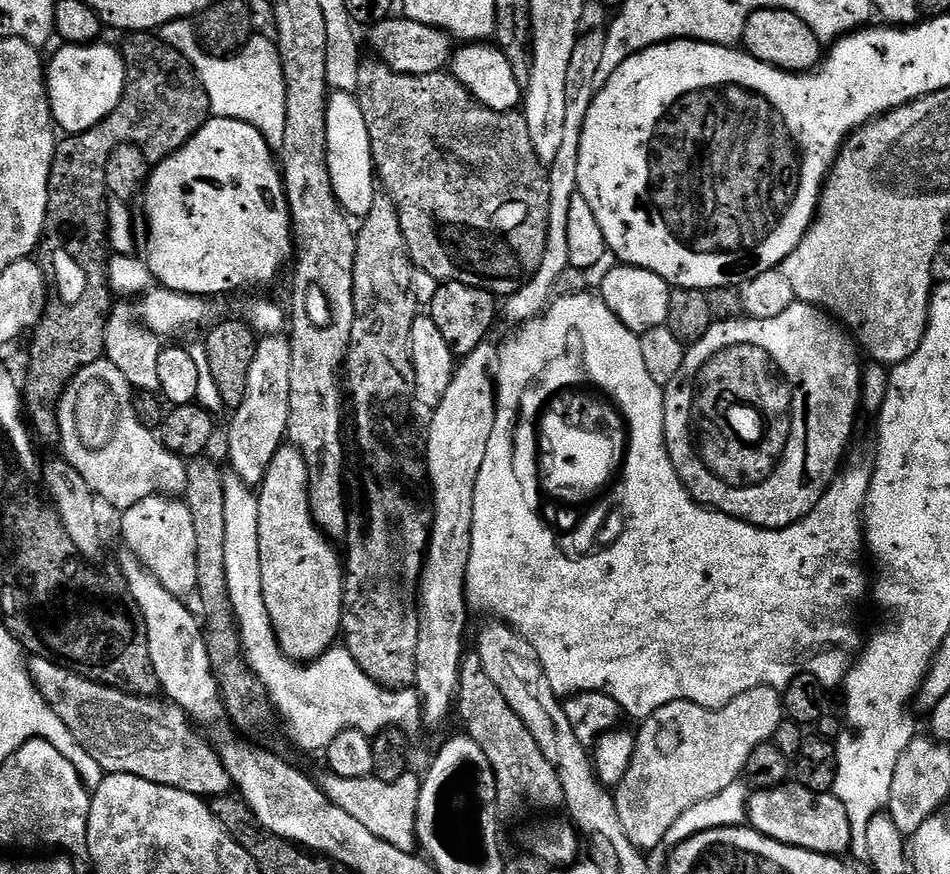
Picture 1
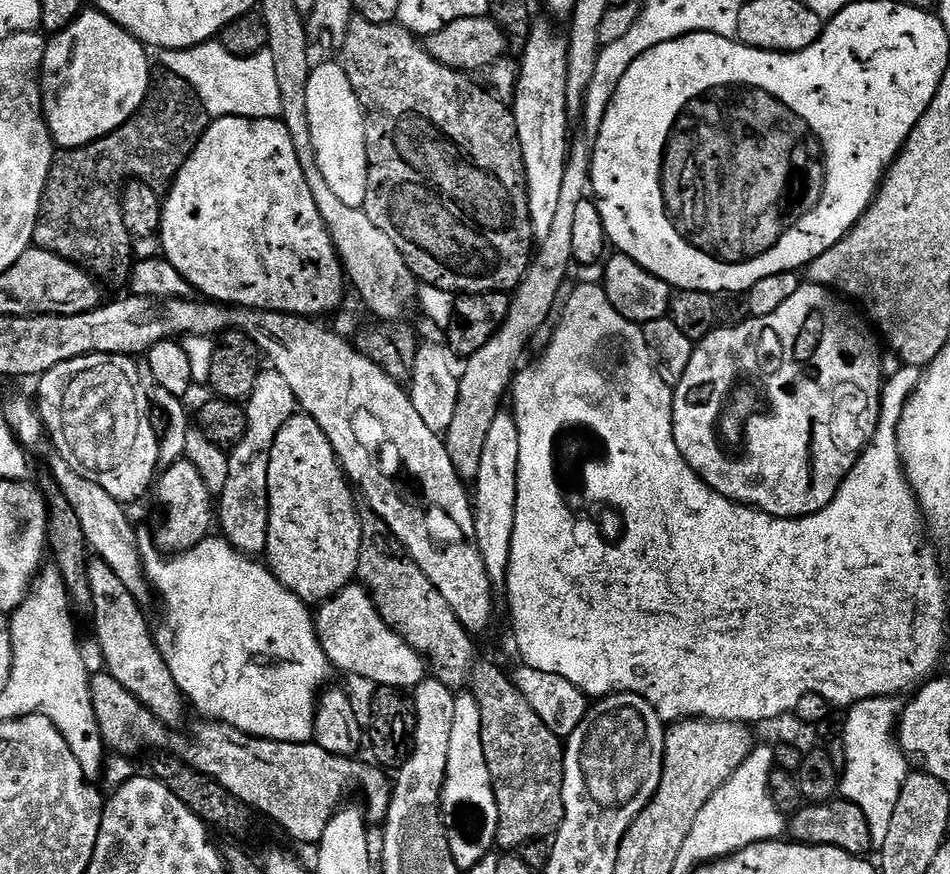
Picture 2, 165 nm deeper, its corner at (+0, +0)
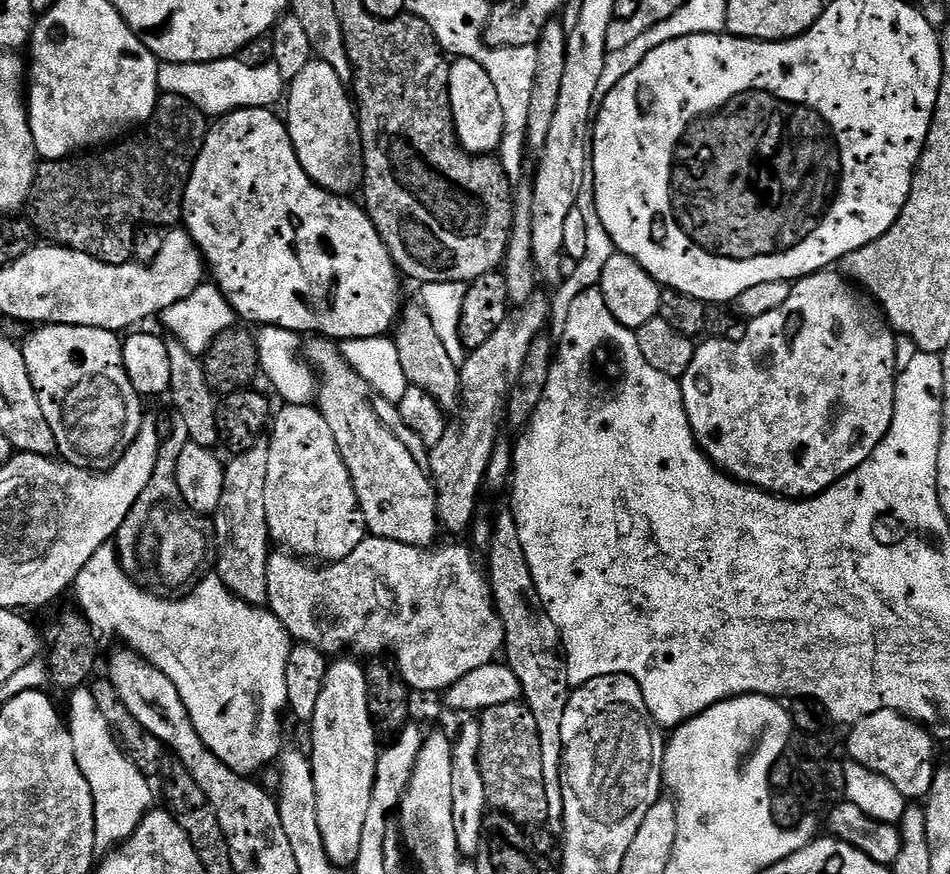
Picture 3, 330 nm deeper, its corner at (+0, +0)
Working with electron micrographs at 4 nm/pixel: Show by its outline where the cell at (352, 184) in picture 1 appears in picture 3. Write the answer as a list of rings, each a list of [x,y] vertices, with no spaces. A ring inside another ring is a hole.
[[[314,58],[298,74],[298,78],[290,81],[290,87],[286,92],[286,104],[288,100],[288,116],[286,123],[288,133],[292,139],[294,150],[298,154],[298,162],[302,162],[302,170],[319,188],[324,188],[328,192],[335,192],[338,196],[348,196],[352,191],[361,187],[364,179],[364,153],[360,143],[360,121],[356,111],[353,97],[350,95],[346,82],[338,78],[334,66],[330,66],[326,61]]]

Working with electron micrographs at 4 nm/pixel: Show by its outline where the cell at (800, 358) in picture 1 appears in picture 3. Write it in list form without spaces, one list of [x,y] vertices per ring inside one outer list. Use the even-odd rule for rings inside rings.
[[[825,270],[812,276],[803,276],[792,284],[792,293],[778,310],[770,310],[770,314],[762,314],[762,318],[748,320],[748,329],[741,340],[737,338],[708,338],[697,347],[694,362],[690,362],[690,370],[679,377],[682,398],[686,406],[688,421],[692,433],[700,443],[700,448],[708,455],[709,460],[727,472],[733,480],[740,481],[761,492],[771,492],[774,496],[785,498],[811,498],[825,492],[838,483],[843,476],[849,476],[854,469],[862,466],[866,458],[882,442],[882,438],[890,430],[890,422],[894,418],[894,398],[896,397],[896,364],[897,333],[893,332],[888,317],[884,315],[879,303],[865,294],[857,285],[849,282],[839,271]]]

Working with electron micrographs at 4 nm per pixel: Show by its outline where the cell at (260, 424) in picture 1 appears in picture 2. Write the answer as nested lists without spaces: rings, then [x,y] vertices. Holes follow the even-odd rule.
[[[262,370],[247,398],[246,411],[248,424],[244,437],[228,452],[226,486],[218,493],[218,528],[220,524],[223,539],[236,551],[260,554],[268,547],[268,455],[278,430],[282,430],[285,422],[297,415],[294,390],[290,390],[282,374]]]

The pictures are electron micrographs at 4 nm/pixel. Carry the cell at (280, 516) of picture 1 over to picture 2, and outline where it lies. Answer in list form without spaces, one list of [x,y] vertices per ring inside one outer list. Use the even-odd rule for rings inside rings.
[[[306,415],[292,416],[282,426],[282,430],[278,430],[268,455],[268,547],[266,549],[268,560],[266,559],[266,566],[276,575],[278,582],[282,582],[282,586],[286,586],[286,590],[293,592],[298,599],[309,606],[323,604],[324,601],[330,599],[331,596],[336,596],[357,579],[358,558],[360,557],[360,546],[364,541],[364,534],[360,529],[362,516],[359,511],[356,513],[355,499],[357,500],[357,497],[354,495],[353,485],[344,475],[344,469],[341,468],[340,461],[336,459],[334,446],[330,446],[330,438],[326,438],[322,426],[318,426],[318,422],[314,422],[314,418]]]

